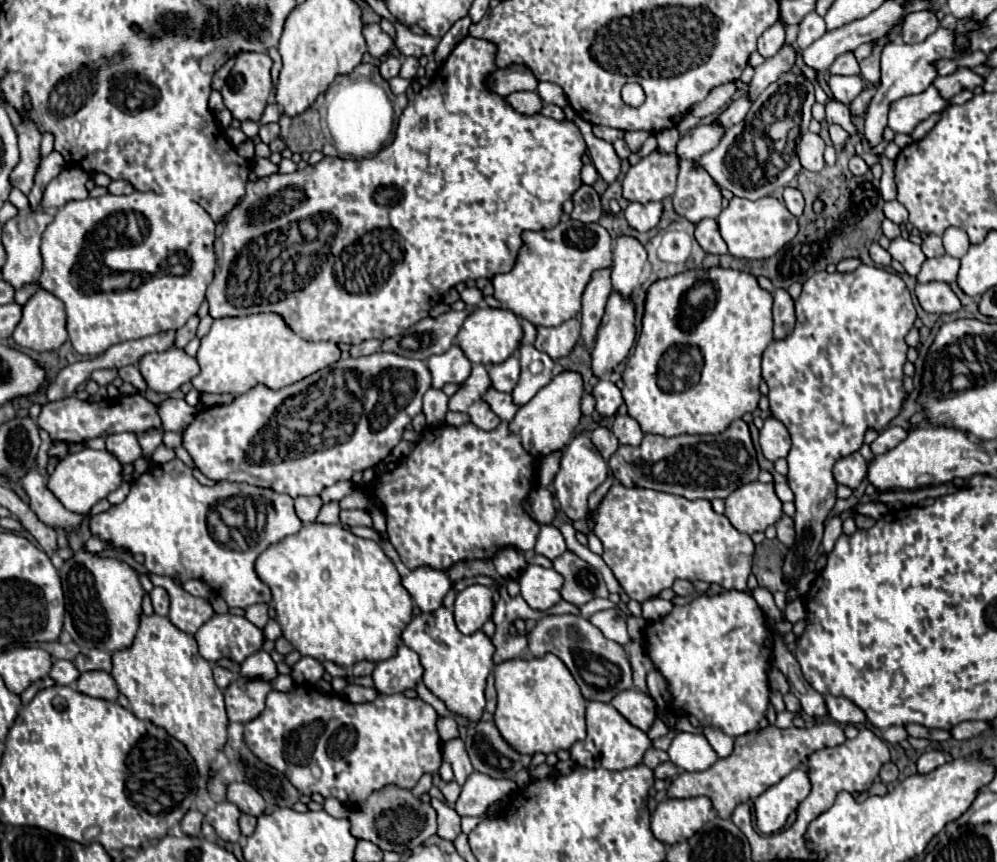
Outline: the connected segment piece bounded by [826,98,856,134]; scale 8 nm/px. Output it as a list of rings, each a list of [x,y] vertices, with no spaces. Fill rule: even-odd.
[[[834,98],[826,104],[826,120],[828,120],[828,124],[834,124],[834,122],[840,124],[848,134],[856,132],[856,126],[852,124],[852,118],[850,118],[849,107],[840,104]]]

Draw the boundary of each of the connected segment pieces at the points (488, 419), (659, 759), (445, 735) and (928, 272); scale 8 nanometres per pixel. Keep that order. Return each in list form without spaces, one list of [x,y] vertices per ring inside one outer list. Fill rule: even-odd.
[[[474,364],[472,374],[450,396],[448,408],[454,412],[468,414],[470,420],[482,430],[494,430],[500,424],[500,418],[484,402],[484,394],[490,386],[492,386],[492,380],[486,372],[486,366]]]
[[[650,748],[650,750],[644,754],[644,758],[642,758],[642,764],[654,770],[658,764],[662,764],[662,762],[666,762],[666,760],[668,760],[668,756],[666,756],[666,752],[664,752],[664,750]]]
[[[438,716],[438,734],[442,740],[450,740],[450,738],[456,738],[458,736],[458,724],[454,720],[454,716]]]
[[[948,254],[940,256],[940,258],[928,258],[918,276],[916,276],[916,282],[918,284],[924,284],[924,282],[932,282],[932,280],[940,280],[940,282],[946,282],[946,284],[952,284],[956,280],[956,274],[958,274],[958,258],[952,258]]]

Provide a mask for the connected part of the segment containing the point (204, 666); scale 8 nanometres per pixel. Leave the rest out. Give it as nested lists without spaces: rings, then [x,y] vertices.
[[[158,614],[142,616],[134,644],[112,654],[112,676],[138,718],[148,718],[180,740],[196,762],[200,776],[210,776],[210,764],[226,744],[228,716],[222,690],[214,684],[212,664],[198,654],[196,640]]]

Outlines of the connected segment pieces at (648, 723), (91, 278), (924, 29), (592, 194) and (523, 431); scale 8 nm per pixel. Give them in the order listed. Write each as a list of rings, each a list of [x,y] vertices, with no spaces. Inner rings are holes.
[[[626,690],[620,692],[614,700],[612,706],[636,728],[648,732],[654,724],[656,718],[656,702],[648,692],[640,690]]]
[[[132,192],[128,196],[104,194],[100,198],[70,200],[54,212],[54,220],[42,234],[44,268],[38,284],[64,302],[66,330],[74,350],[78,354],[98,356],[106,348],[126,340],[152,336],[170,328],[178,330],[198,312],[206,286],[212,282],[216,270],[216,256],[212,250],[214,236],[214,220],[196,202],[172,204],[164,194],[156,192]],[[172,254],[186,260],[186,270],[172,272],[174,264],[168,262]],[[102,266],[120,274],[112,274],[114,278],[106,280],[110,274],[98,274]]]
[[[920,10],[906,14],[902,22],[902,40],[906,44],[922,42],[926,36],[930,36],[938,28],[938,18],[932,10]]]
[[[582,184],[574,194],[572,194],[572,202],[574,202],[574,210],[570,214],[572,220],[580,220],[580,222],[598,222],[598,218],[602,216],[602,206],[600,206],[600,196],[596,194],[596,190],[588,184]]]
[[[564,370],[558,376],[554,376],[550,384],[540,388],[538,394],[518,410],[518,414],[510,422],[510,430],[520,434],[522,446],[536,458],[542,458],[554,450],[562,450],[574,436],[574,430],[580,422],[582,394],[584,394],[582,374]]]

